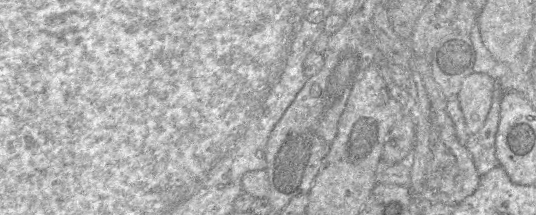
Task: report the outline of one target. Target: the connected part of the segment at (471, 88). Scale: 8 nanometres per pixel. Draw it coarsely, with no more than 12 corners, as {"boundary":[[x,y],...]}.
{"boundary":[[463,80],[457,97],[470,136],[483,127],[496,81]]}

